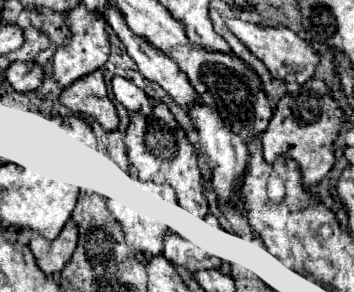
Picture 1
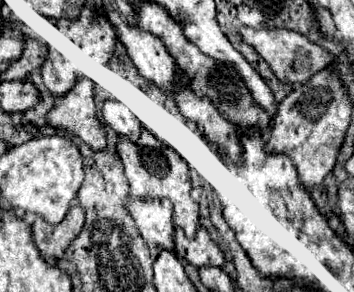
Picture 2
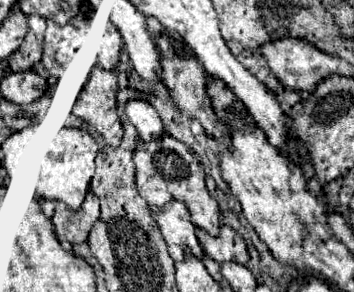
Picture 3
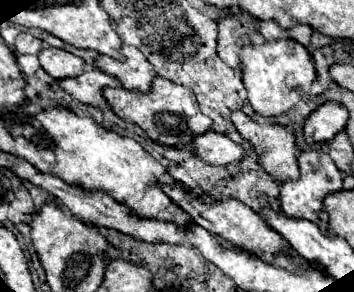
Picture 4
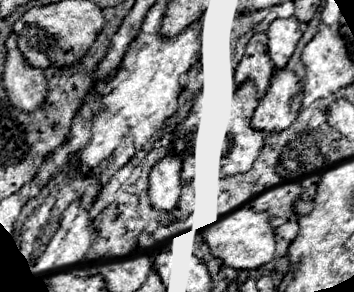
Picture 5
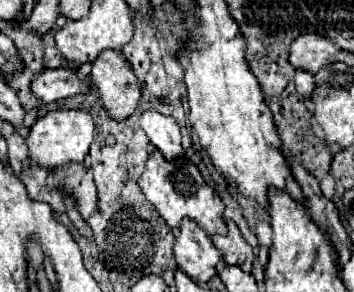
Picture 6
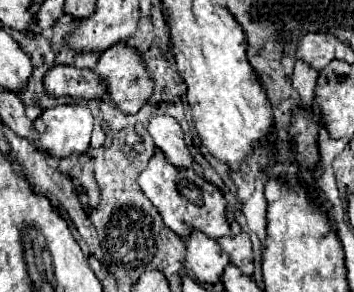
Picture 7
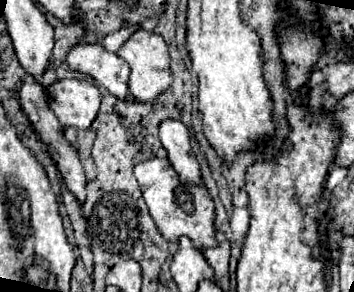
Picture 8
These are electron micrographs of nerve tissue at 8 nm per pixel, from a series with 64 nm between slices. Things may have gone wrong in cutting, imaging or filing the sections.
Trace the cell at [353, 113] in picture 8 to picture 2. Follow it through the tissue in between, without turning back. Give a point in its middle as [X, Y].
[311, 123]

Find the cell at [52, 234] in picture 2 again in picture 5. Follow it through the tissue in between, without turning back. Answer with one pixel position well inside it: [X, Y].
[277, 198]

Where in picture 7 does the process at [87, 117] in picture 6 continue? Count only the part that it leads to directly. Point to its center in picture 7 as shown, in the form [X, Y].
[64, 130]

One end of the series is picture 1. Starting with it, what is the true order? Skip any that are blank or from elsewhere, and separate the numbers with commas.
1, 2, 3, 4, 5, 6, 7, 8

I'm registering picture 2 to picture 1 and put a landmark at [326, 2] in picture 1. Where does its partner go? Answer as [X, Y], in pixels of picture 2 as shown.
[326, 5]

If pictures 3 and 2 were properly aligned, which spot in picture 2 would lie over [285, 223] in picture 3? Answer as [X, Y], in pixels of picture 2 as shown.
[279, 213]

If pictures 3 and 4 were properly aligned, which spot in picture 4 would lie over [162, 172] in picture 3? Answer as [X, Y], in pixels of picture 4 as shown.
[180, 115]

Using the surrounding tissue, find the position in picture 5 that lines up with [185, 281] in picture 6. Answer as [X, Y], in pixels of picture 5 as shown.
[310, 89]

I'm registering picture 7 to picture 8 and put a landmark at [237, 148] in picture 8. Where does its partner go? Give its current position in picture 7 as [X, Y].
[236, 136]

